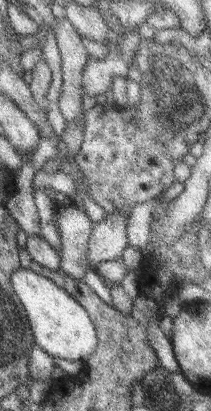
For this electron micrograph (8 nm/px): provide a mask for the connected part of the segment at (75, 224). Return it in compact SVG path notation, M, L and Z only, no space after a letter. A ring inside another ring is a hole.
M69 200L56 205L54 221L60 240L57 252L60 271L68 278L80 280L91 267L86 260L86 248L93 222L76 201Z

